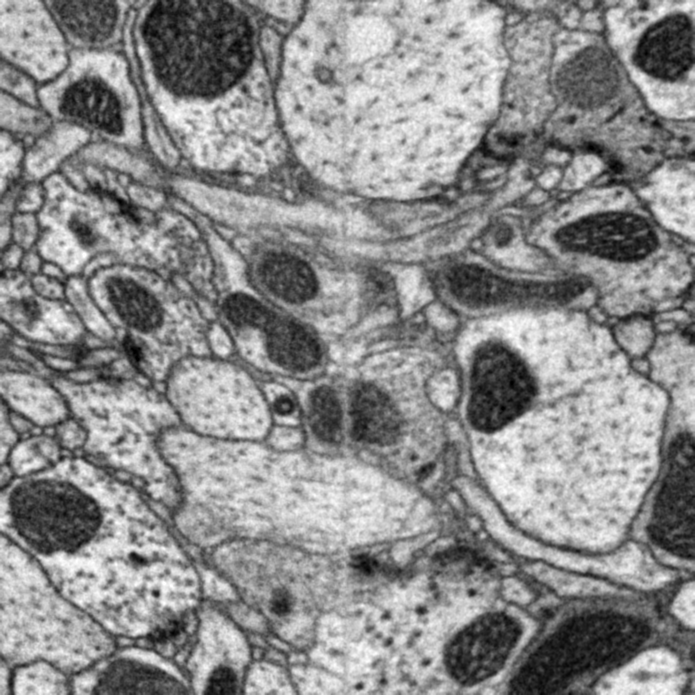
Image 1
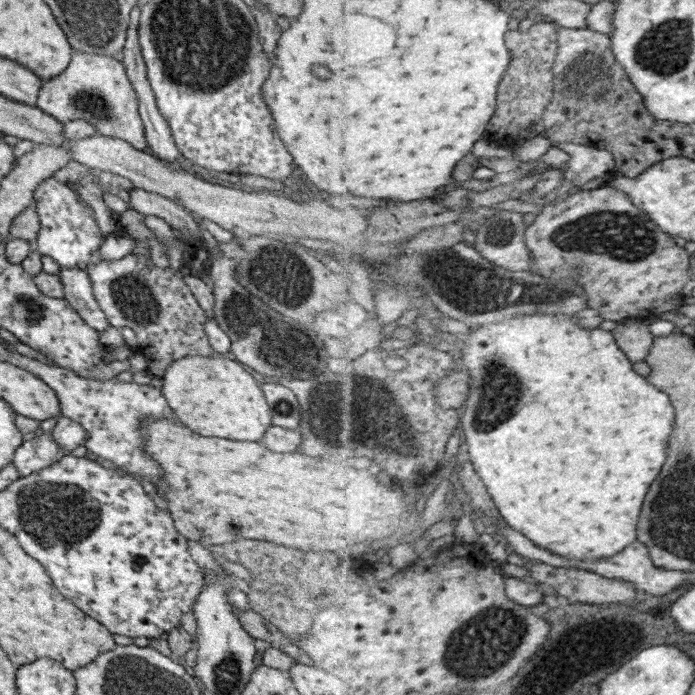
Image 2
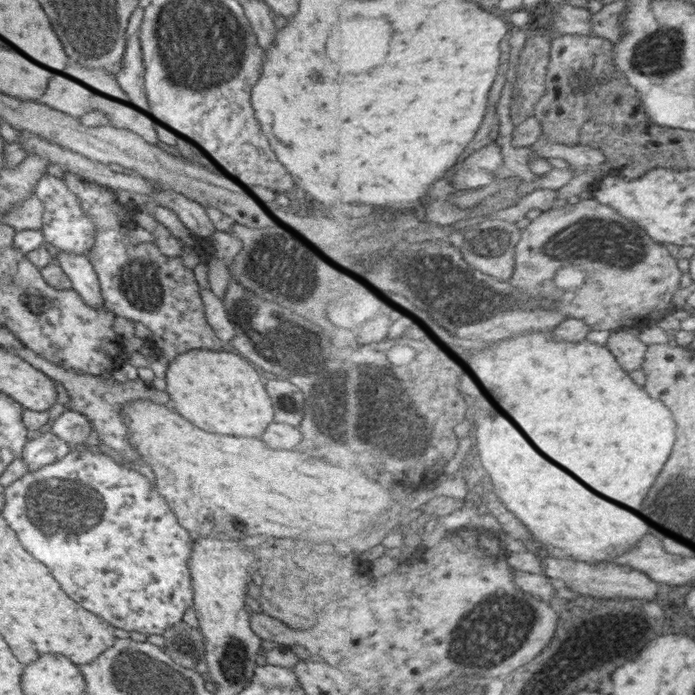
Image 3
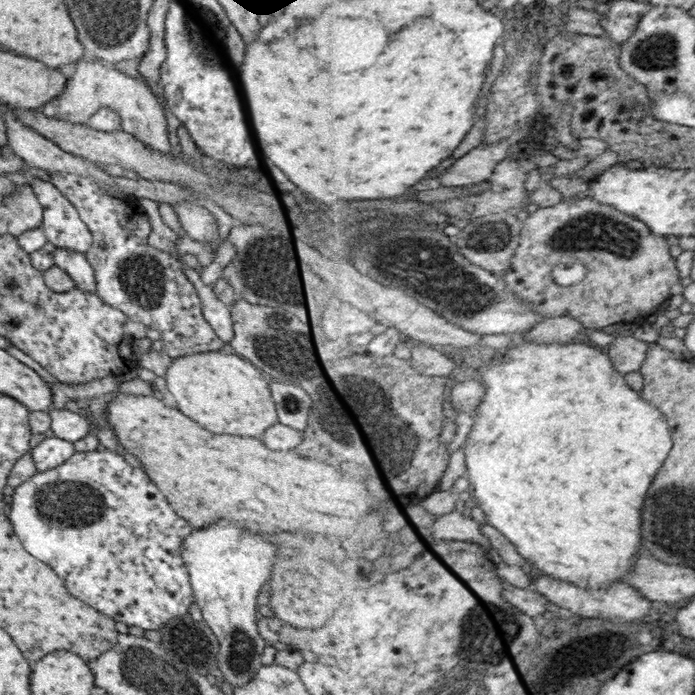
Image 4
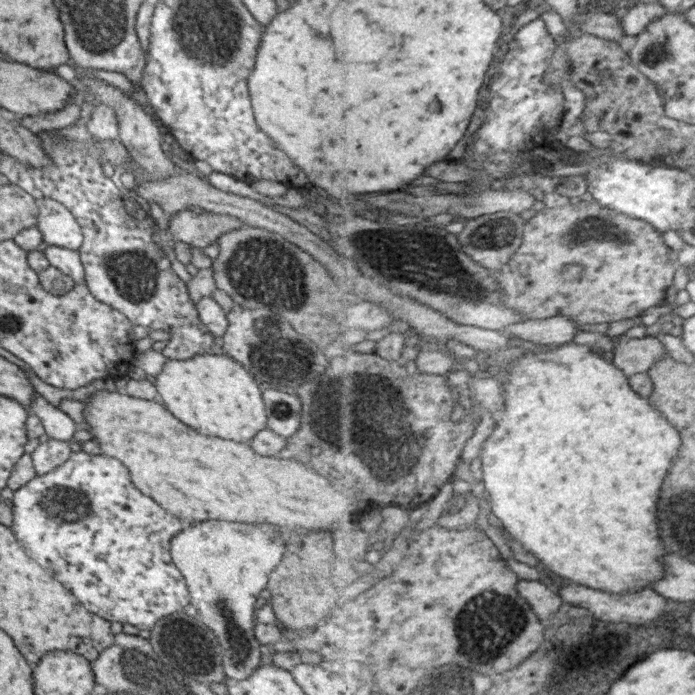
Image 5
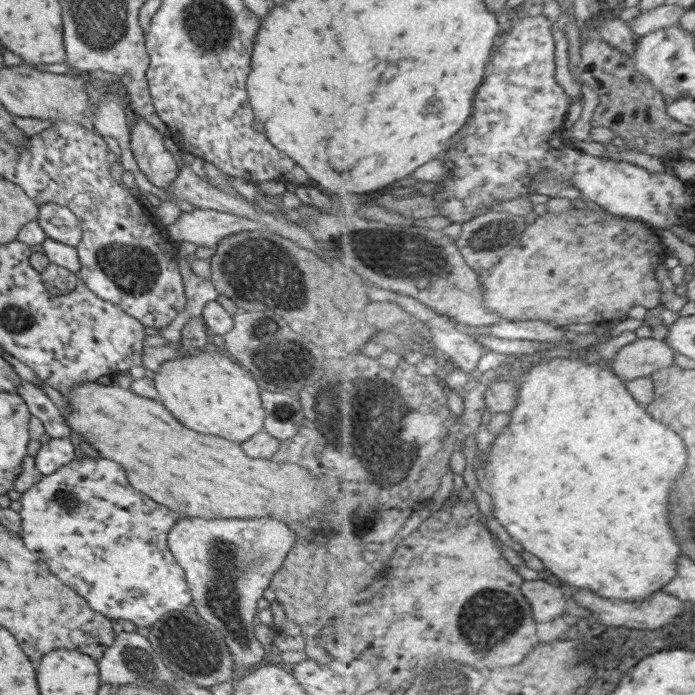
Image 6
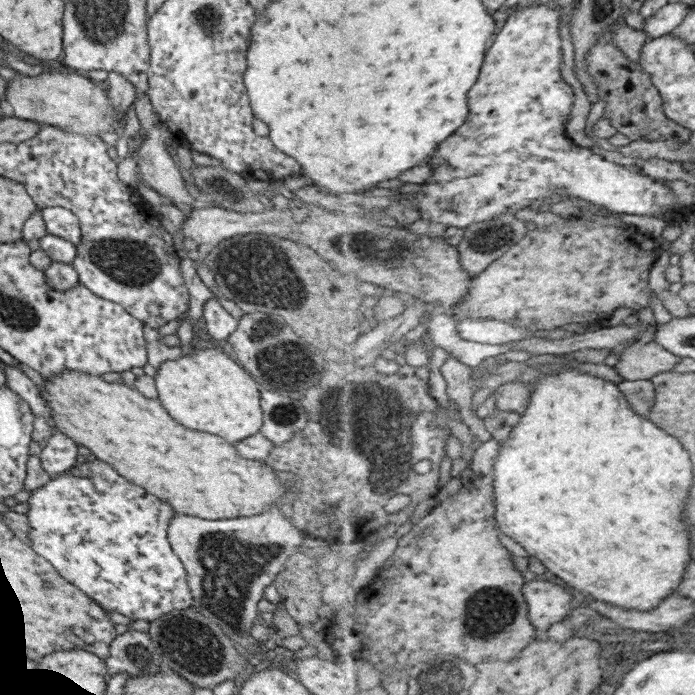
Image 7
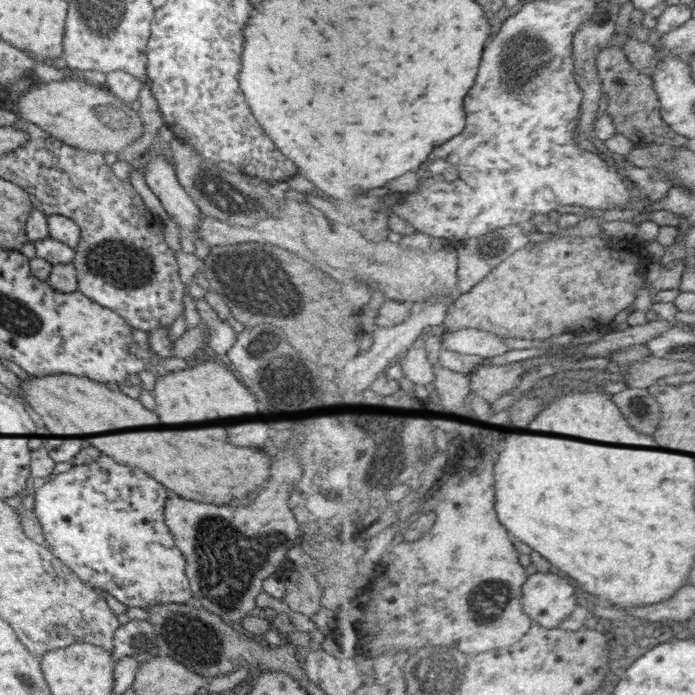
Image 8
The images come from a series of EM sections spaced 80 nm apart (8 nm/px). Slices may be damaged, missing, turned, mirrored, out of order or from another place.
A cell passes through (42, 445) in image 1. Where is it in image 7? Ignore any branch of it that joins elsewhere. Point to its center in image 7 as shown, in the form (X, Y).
(60, 454)

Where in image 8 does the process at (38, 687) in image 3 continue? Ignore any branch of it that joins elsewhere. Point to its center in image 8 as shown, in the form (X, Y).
(82, 673)

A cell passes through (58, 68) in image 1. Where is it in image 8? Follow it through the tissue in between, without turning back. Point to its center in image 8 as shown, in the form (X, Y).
(22, 11)

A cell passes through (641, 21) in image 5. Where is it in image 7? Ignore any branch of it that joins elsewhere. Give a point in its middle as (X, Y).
(666, 21)

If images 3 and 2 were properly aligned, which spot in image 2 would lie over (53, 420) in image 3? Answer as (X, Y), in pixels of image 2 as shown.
(49, 425)

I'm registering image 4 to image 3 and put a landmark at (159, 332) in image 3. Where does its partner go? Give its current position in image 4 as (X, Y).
(161, 336)

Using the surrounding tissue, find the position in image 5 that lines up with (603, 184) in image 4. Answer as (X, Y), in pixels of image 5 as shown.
(607, 182)

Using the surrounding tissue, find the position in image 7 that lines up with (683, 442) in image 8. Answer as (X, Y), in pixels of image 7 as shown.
(683, 433)

